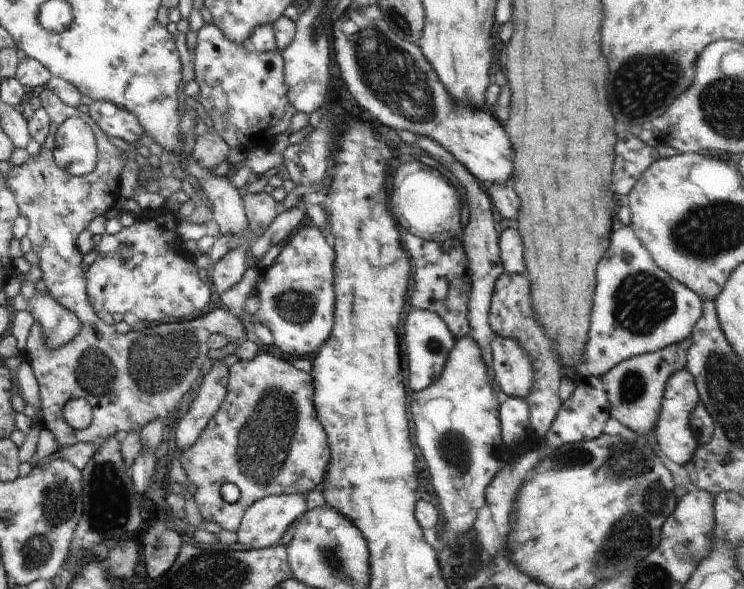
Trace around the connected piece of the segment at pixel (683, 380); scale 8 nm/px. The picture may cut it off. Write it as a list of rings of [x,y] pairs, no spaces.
[[[684,368],[672,373],[668,378],[666,388],[664,388],[664,398],[660,406],[660,416],[656,420],[654,430],[651,434],[657,440],[658,449],[666,456],[680,466],[685,466],[692,462],[692,456],[699,447],[696,438],[690,430],[690,416],[699,403],[699,394],[696,390],[694,377]]]

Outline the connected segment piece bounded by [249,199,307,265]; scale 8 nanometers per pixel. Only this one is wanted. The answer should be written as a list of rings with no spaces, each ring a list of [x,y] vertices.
[[[301,199],[295,207],[279,212],[277,217],[272,221],[272,224],[264,230],[262,236],[258,236],[250,245],[249,250],[252,253],[251,258],[255,265],[264,258],[264,254],[272,246],[276,246],[276,244],[280,244],[282,240],[285,240],[286,236],[290,232],[294,232],[294,228],[304,220],[304,216],[307,213],[302,202],[303,200]]]

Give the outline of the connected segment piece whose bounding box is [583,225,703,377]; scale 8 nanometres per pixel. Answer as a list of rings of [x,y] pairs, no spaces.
[[[626,225],[612,232],[610,248],[596,268],[596,294],[583,372],[601,377],[619,362],[687,340],[702,316],[703,300],[658,268],[648,250]]]

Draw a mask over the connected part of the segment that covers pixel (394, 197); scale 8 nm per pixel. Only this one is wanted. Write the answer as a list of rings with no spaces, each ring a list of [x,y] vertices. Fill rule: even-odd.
[[[418,162],[400,164],[392,174],[392,190],[390,198],[390,212],[394,220],[402,226],[404,232],[410,232],[424,240],[462,240],[461,196],[456,188],[440,172],[430,166]]]

